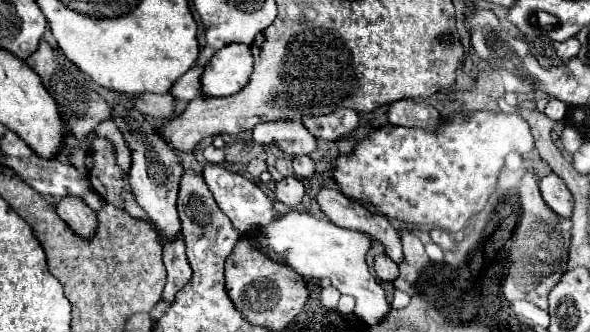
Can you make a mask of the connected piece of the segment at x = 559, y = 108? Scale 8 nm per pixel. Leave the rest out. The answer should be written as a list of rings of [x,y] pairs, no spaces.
[[[559,99],[549,101],[549,103],[547,103],[547,107],[545,107],[545,115],[547,115],[549,119],[553,119],[553,121],[563,121],[565,111],[567,111],[567,105],[565,105],[565,103],[561,103]]]

